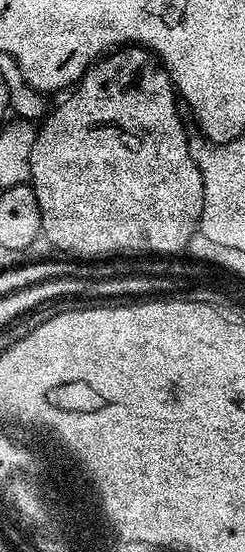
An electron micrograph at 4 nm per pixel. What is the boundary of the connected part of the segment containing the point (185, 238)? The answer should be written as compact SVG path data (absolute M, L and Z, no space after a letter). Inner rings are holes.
M154 63L141 65L141 80L123 82L123 92L115 92L117 96L109 96L97 88L97 96L91 96L87 90L87 75L81 77L79 85L68 95L62 106L57 106L49 114L45 123L40 123L37 139L29 153L29 182L35 192L35 200L39 200L41 213L41 233L44 241L49 241L57 250L66 250L66 255L76 256L81 260L97 260L102 256L174 256L180 250L184 251L198 233L203 212L203 176L195 164L189 151L190 135L185 134L185 126L181 123L181 110L179 95L173 88L164 67ZM133 104L143 106L147 112L133 112Z

